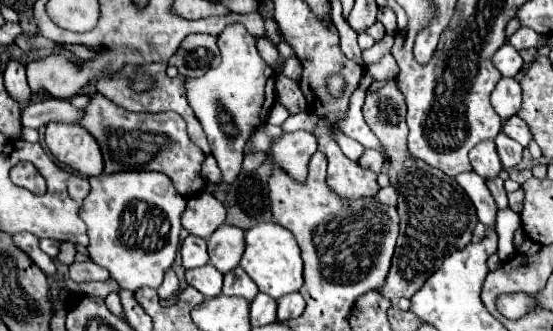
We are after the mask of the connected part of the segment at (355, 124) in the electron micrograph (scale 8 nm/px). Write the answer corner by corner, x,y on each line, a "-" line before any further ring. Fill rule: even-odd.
357,89
351,95
349,109
343,113
343,117
337,119
337,125
339,125
339,129
345,135
361,143
363,147
371,147
371,149
381,151
380,141
375,137
371,129
367,127
367,123
363,121
363,115
361,115
361,107
363,107
363,99
365,97
366,91

